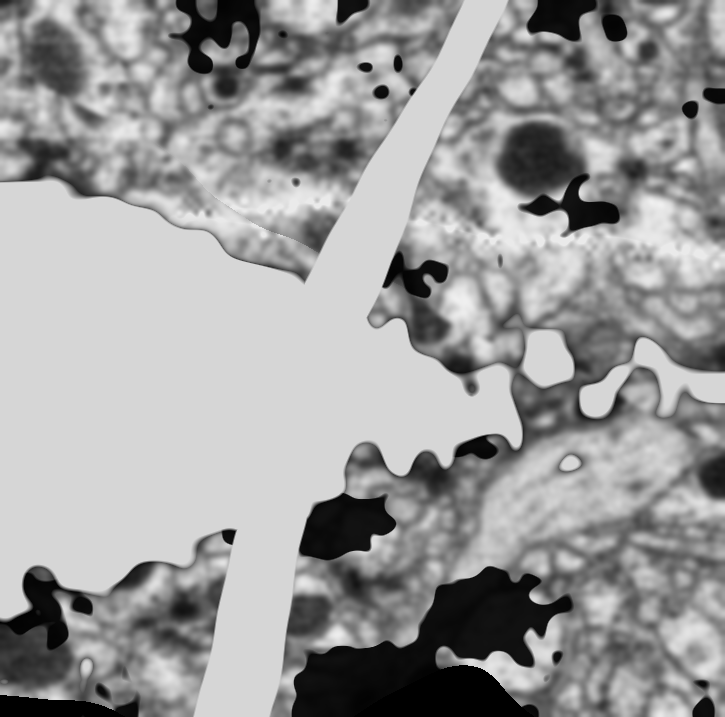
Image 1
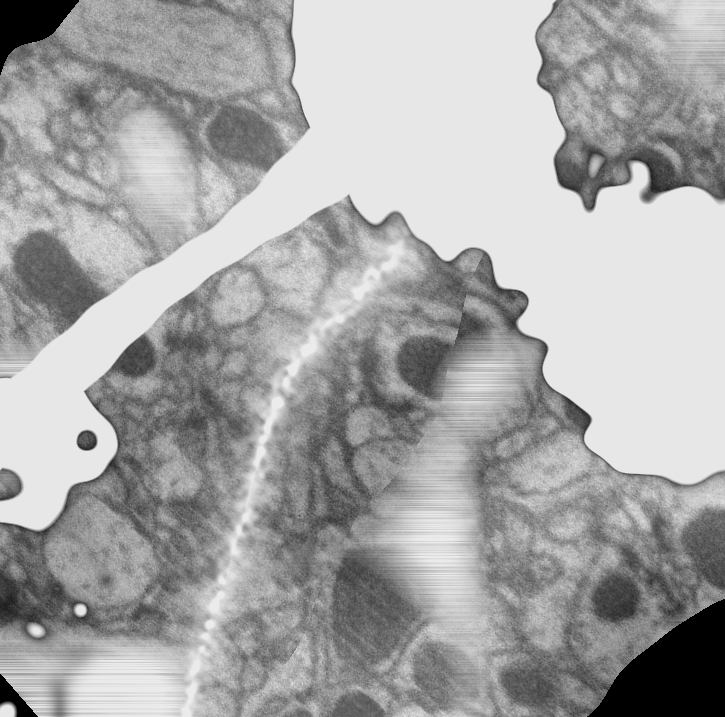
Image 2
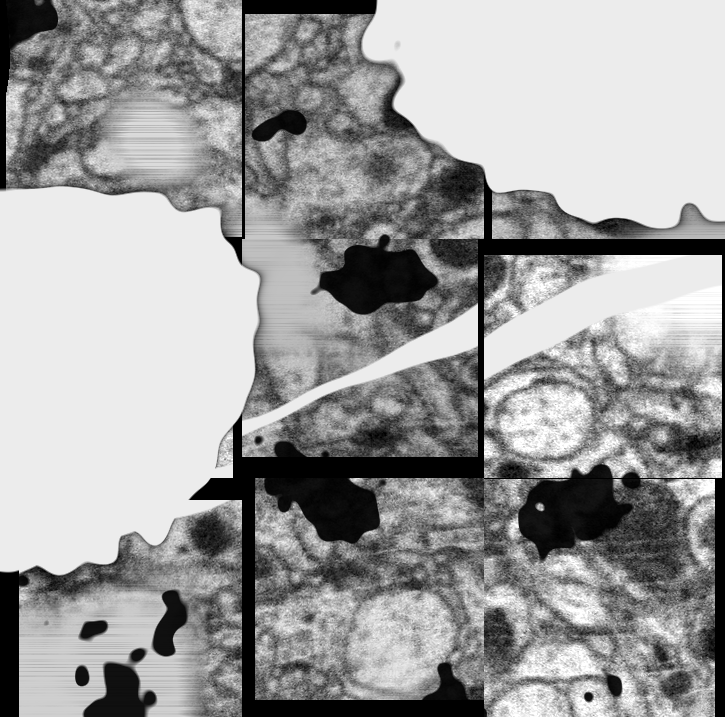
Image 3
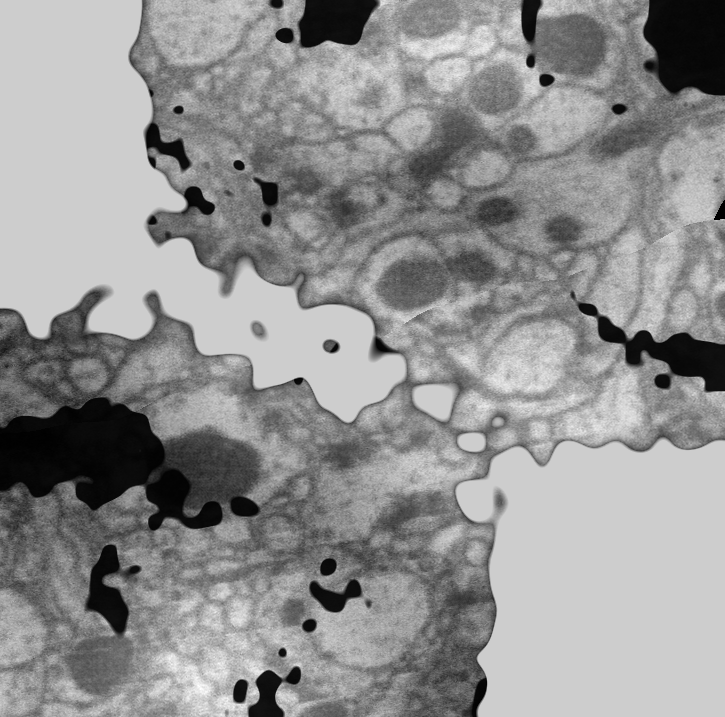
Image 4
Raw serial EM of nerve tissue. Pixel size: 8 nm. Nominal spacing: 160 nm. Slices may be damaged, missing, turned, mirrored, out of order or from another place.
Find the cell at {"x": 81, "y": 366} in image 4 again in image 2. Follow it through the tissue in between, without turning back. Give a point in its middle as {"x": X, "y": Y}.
{"x": 102, "y": 168}

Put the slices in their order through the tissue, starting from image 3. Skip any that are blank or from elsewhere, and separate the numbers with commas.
3, 2, 4, 1

